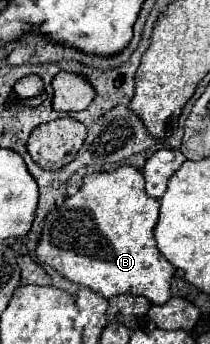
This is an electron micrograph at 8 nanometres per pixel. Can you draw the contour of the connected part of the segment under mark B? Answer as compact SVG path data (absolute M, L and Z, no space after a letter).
M122 165L110 173L90 173L84 177L84 185L76 195L66 197L60 205L54 205L42 227L42 237L36 247L36 255L42 263L56 269L62 277L70 279L72 283L84 285L106 299L132 293L144 295L152 303L166 303L170 295L170 283L174 277L174 267L162 257L154 241L154 227L158 219L160 203L146 195L144 191L144 177L138 169L130 165Z

